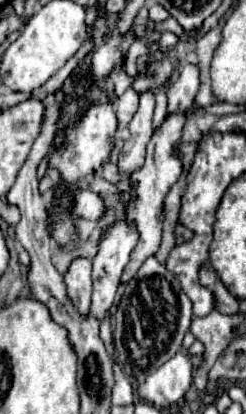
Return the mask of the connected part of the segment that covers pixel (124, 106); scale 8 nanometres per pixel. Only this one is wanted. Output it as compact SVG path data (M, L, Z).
M129 87L119 99L117 99L117 121L119 121L119 129L123 131L133 115L137 113L137 107L139 107L139 95Z

